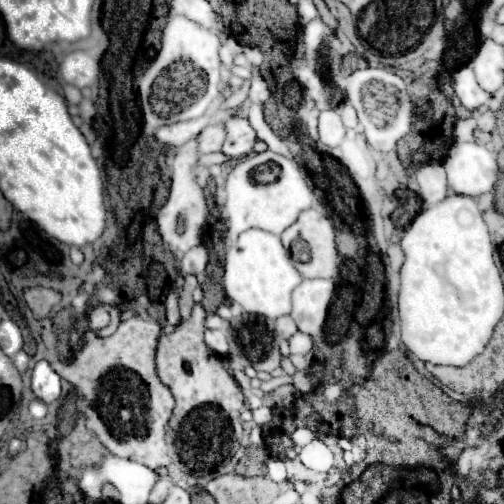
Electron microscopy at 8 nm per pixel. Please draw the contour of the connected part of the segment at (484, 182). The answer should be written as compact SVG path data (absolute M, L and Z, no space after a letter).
M452 144L444 160L448 186L462 196L480 196L494 188L498 178L496 154L482 144Z

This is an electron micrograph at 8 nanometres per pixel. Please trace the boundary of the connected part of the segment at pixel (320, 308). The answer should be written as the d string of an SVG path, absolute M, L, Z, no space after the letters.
M304 280L292 294L294 308L290 316L294 318L300 332L318 336L328 316L328 306L334 298L336 282L334 280Z

